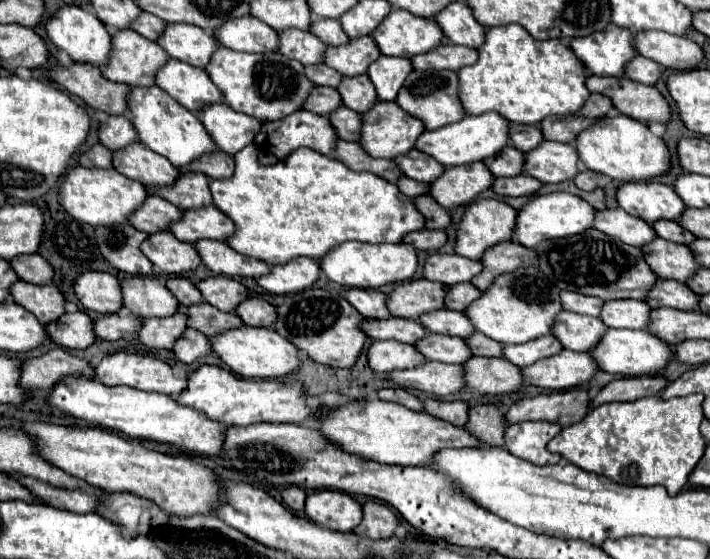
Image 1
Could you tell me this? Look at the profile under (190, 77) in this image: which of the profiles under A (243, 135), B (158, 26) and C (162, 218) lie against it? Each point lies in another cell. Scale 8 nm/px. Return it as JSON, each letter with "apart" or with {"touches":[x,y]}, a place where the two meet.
{"A":{"touches":[211,104]},"B":"apart","C":"apart"}

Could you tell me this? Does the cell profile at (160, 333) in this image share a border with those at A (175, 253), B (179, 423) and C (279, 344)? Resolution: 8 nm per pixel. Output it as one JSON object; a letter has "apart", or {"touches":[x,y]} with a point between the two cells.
{"A":"apart","B":"apart","C":"apart"}

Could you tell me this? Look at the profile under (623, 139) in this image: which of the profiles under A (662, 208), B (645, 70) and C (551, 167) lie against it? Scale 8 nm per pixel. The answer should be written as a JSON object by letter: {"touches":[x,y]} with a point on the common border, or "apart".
{"A":{"touches":[635,181]},"B":"apart","C":{"touches":[577,152]}}

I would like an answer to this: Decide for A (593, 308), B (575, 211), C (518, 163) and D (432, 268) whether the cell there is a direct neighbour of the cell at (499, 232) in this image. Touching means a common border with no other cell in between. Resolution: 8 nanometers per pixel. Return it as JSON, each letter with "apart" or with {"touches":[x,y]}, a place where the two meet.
{"A":"apart","B":{"touches":[514,225]},"C":"apart","D":{"touches":[466,257]}}

